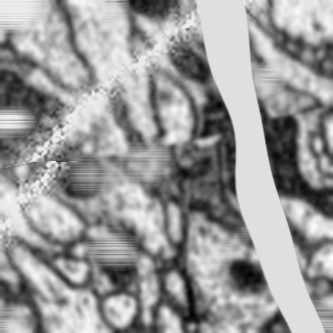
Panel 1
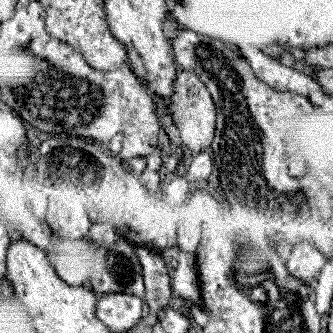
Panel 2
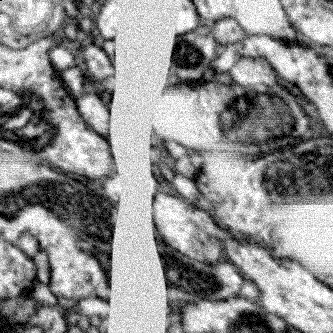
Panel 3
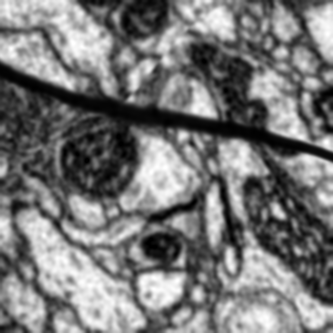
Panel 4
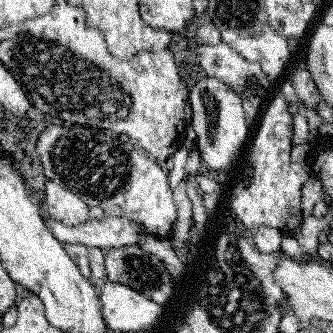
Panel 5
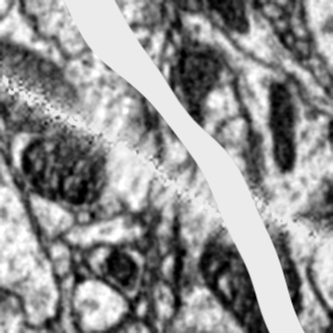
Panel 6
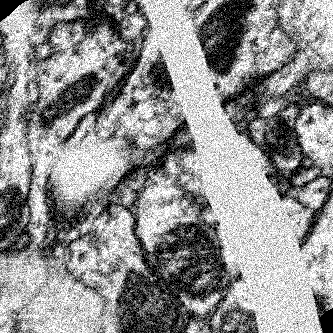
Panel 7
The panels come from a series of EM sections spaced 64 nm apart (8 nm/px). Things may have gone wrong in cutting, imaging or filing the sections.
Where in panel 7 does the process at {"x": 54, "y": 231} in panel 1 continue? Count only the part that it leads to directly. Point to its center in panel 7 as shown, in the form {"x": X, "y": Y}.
{"x": 295, "y": 218}

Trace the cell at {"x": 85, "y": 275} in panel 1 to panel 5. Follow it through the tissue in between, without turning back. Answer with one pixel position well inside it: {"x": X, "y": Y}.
{"x": 80, "y": 254}

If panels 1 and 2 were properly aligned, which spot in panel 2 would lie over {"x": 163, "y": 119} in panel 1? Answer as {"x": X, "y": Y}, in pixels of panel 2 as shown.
{"x": 188, "y": 115}

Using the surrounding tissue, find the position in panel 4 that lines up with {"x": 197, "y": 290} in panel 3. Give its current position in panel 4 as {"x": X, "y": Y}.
{"x": 205, "y": 45}

